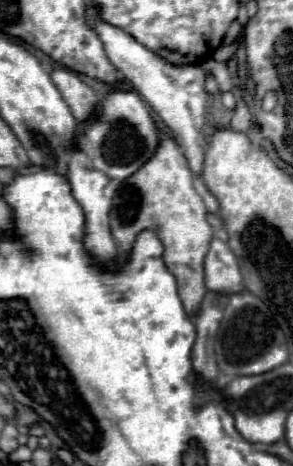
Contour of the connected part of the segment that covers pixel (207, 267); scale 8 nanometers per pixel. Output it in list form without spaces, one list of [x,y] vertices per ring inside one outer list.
[[[216,238],[212,240],[204,260],[204,278],[206,278],[206,288],[214,292],[234,294],[244,290],[240,266],[234,252],[228,248],[228,244]]]

